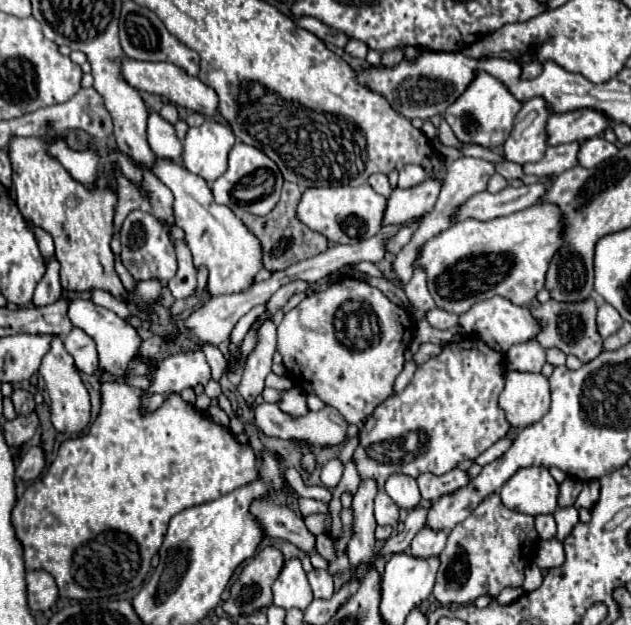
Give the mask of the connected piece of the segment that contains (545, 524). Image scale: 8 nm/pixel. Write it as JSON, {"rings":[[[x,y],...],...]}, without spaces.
{"rings":[[[537,514],[535,516],[535,528],[537,528],[539,538],[543,538],[543,540],[551,540],[557,534],[555,520],[551,514]]]}

